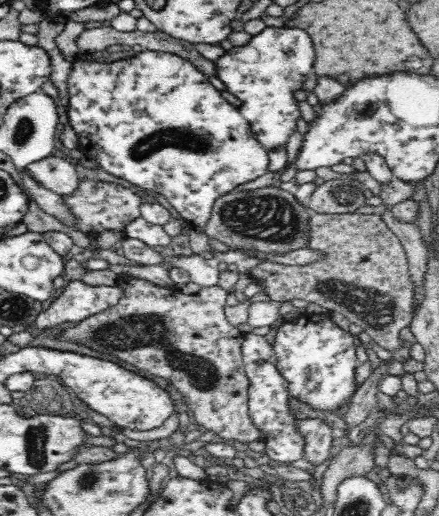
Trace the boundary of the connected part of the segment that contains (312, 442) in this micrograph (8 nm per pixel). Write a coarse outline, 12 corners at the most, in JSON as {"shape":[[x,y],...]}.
{"shape":[[301,419],[305,459],[327,462],[336,431],[321,419]]}

